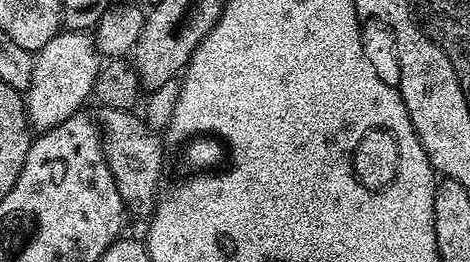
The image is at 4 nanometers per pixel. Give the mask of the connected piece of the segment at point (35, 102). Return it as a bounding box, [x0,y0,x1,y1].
[24,30,100,132]

